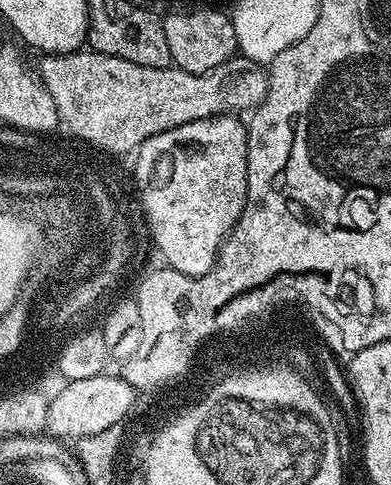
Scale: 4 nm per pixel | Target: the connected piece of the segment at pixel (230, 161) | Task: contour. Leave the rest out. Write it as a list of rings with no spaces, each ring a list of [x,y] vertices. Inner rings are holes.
[[[236,116],[203,118],[151,134],[137,149],[134,177],[140,182],[138,206],[144,209],[152,242],[175,273],[199,278],[216,263],[220,243],[234,228],[248,191],[248,127]]]

